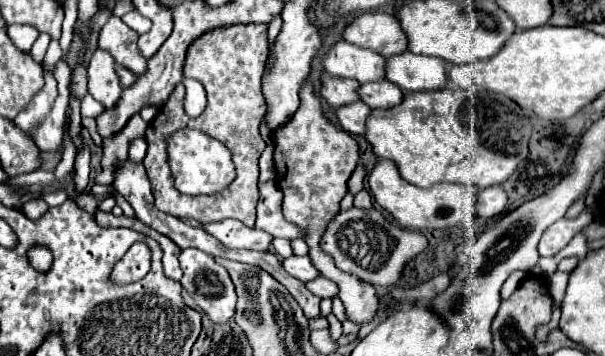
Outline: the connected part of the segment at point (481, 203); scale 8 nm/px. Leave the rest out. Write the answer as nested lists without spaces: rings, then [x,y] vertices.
[[[490,186],[476,196],[476,214],[480,218],[494,218],[506,208],[506,192],[502,186]]]

